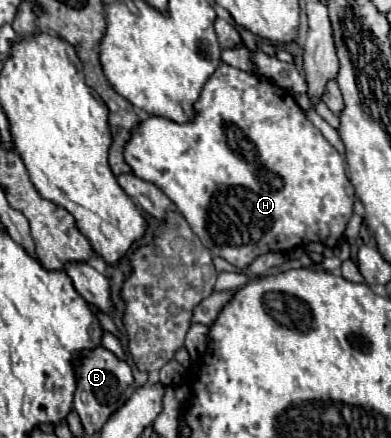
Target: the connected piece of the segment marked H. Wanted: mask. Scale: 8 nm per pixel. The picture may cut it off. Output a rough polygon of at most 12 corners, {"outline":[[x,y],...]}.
{"outline":[[220,65],[124,159],[212,255],[320,241],[344,157],[286,89]]}

